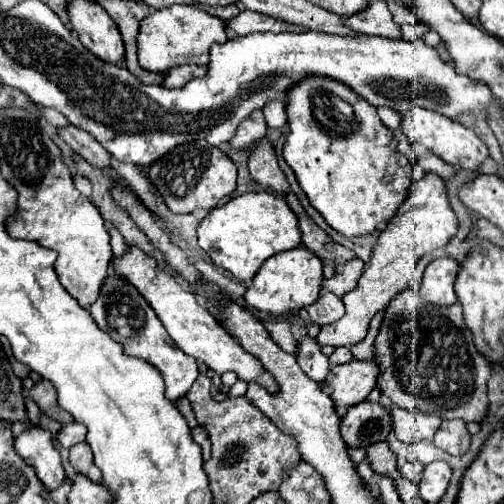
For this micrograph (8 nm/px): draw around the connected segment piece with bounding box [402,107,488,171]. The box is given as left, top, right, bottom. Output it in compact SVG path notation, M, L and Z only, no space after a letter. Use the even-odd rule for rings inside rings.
M412 107L410 111L402 113L402 129L412 143L428 147L434 155L438 155L440 159L444 159L446 163L450 163L454 167L460 167L466 171L476 171L488 159L488 147L478 139L478 135L472 129L468 129L468 127L460 125L458 121L452 121L440 113L434 113L434 111L422 109L422 107Z

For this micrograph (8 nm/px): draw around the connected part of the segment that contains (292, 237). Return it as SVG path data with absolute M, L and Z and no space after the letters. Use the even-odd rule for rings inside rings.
M260 191L244 193L222 207L214 207L198 227L198 245L210 255L214 265L230 271L240 281L250 281L268 257L300 247L302 237L298 217L286 199L276 193Z

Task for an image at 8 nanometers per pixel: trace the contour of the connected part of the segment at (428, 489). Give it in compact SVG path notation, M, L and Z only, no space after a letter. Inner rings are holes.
M434 461L430 465L424 467L424 475L422 475L422 481L420 481L420 493L422 493L422 499L426 503L430 501L440 501L450 485L450 479L452 479L452 467L446 463L446 461Z

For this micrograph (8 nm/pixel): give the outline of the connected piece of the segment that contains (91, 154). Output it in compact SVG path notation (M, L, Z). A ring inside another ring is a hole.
M66 127L66 129L58 129L58 137L82 159L86 159L88 163L96 165L98 169L106 169L110 167L112 155L96 141L92 139L92 135L88 135L88 131L80 131L78 127Z

